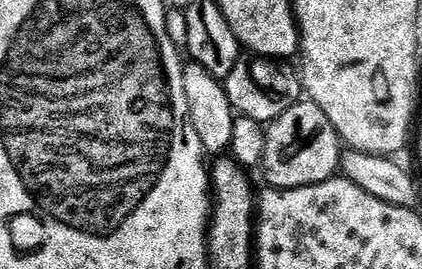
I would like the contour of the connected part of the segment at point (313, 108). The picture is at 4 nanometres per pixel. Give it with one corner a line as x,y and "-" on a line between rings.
300,99
283,111
265,130
266,149
261,165
266,186
275,189
298,189
329,180
342,168
343,142
337,128
327,119
323,107

